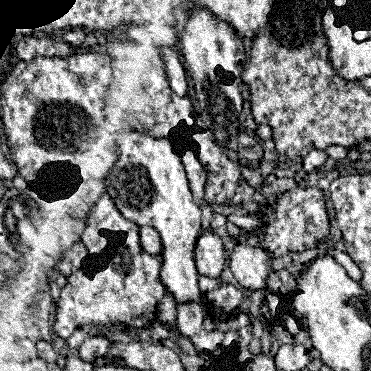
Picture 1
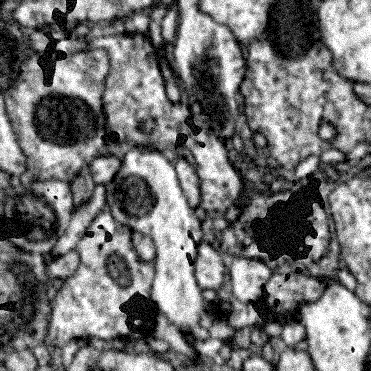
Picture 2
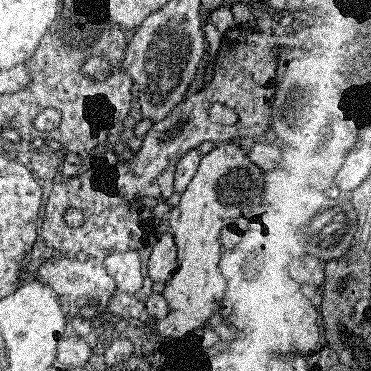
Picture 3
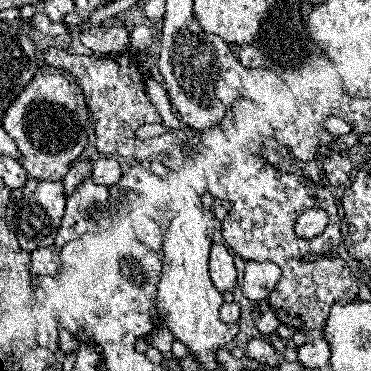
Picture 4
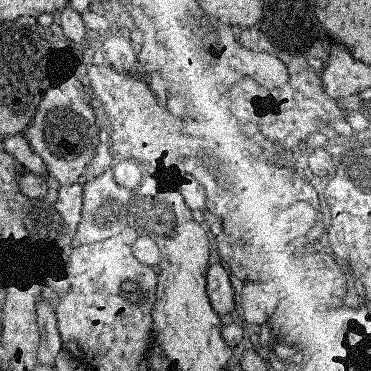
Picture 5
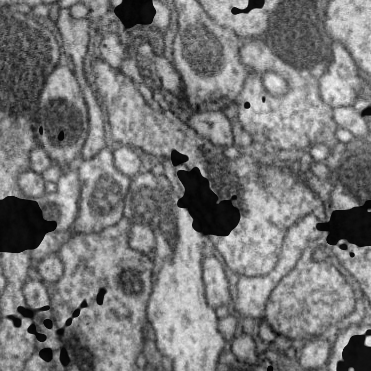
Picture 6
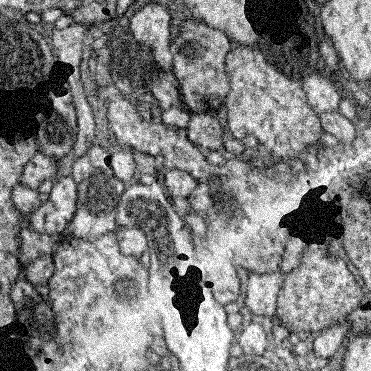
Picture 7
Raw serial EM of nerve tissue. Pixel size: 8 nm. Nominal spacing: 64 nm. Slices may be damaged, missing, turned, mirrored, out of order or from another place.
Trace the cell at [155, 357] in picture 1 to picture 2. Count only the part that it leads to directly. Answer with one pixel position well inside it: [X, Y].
[143, 369]

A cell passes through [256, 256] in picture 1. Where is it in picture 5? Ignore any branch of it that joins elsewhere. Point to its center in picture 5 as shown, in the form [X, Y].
[260, 299]

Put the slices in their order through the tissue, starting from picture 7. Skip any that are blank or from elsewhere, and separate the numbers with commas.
7, 6, 5, 4, 3, 2, 1

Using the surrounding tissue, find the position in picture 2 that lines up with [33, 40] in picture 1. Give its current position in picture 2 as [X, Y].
[37, 32]

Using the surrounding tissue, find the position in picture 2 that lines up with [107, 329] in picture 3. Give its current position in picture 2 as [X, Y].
[266, 340]

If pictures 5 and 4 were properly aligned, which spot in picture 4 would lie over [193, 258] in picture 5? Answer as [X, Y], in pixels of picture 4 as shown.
[196, 241]

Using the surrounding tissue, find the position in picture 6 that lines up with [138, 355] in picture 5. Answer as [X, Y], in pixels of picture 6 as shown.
[132, 344]

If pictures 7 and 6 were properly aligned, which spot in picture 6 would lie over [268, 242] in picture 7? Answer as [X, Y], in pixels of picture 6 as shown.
[261, 251]

